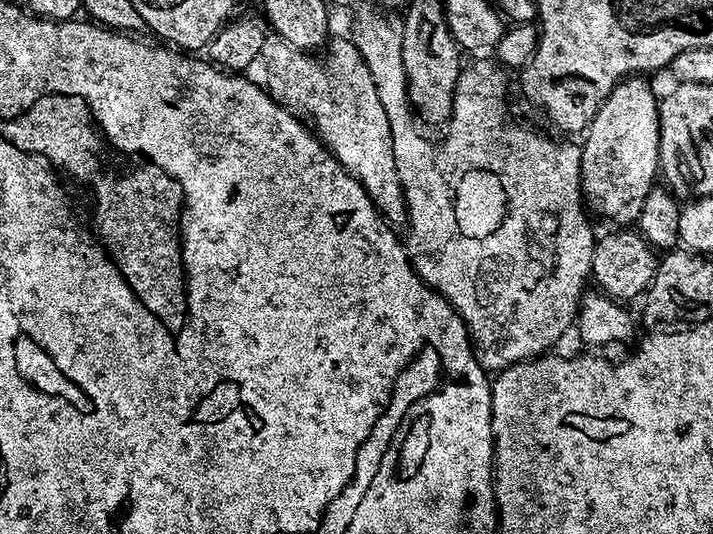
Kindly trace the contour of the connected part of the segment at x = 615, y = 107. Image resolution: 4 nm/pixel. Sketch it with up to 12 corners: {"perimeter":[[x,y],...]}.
{"perimeter":[[615,84],[582,136],[582,192],[643,205],[662,164],[658,96]]}

